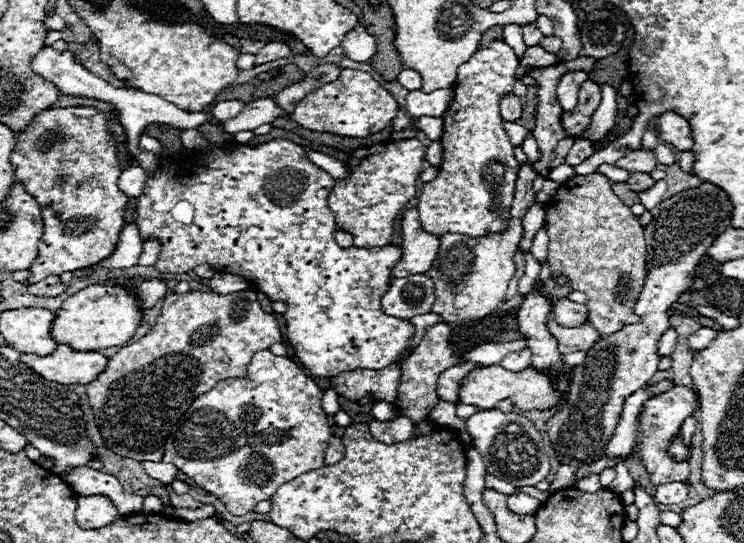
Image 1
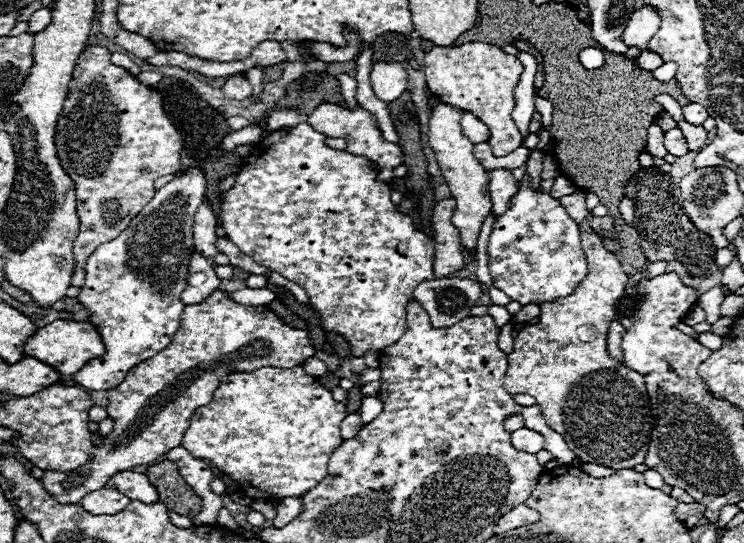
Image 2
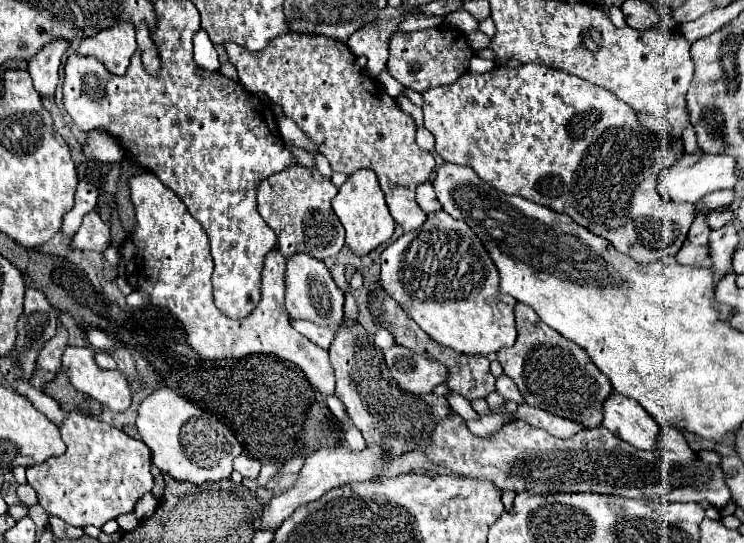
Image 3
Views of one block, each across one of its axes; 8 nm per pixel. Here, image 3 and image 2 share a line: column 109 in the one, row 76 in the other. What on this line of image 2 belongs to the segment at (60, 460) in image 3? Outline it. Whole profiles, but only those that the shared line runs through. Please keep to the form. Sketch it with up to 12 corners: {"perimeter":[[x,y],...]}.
{"perimeter":[[494,44],[434,46],[438,100],[490,128],[496,156],[522,136],[510,112],[524,66]]}

